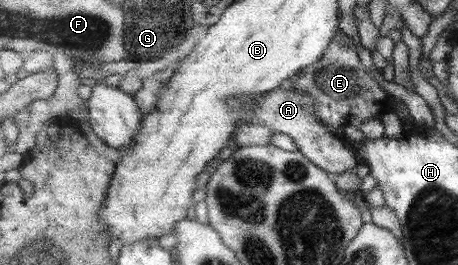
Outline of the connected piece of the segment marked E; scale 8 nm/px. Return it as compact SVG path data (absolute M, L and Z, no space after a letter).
M343 32L333 38L323 58L302 69L291 80L293 89L301 89L313 95L317 101L317 115L337 136L342 136L343 128L350 125L353 118L357 118L362 124L371 118L380 119L381 114L393 109L389 106L390 95L387 90L361 64L355 42Z

